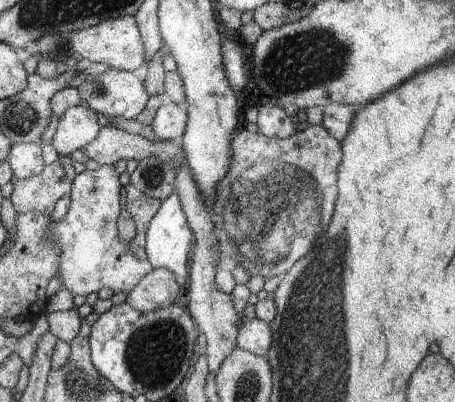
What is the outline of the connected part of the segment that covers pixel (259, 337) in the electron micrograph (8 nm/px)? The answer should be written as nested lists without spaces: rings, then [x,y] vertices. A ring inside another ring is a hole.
[[[241,318],[237,331],[236,346],[254,355],[266,357],[273,342],[270,325],[261,319]]]

